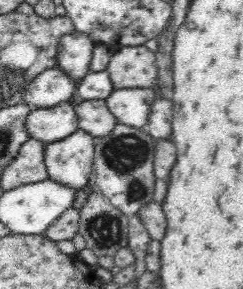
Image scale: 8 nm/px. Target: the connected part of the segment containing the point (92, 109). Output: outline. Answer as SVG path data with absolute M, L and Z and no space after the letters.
M106 100L78 101L74 107L78 128L95 137L109 134L117 126L117 118L111 114Z

